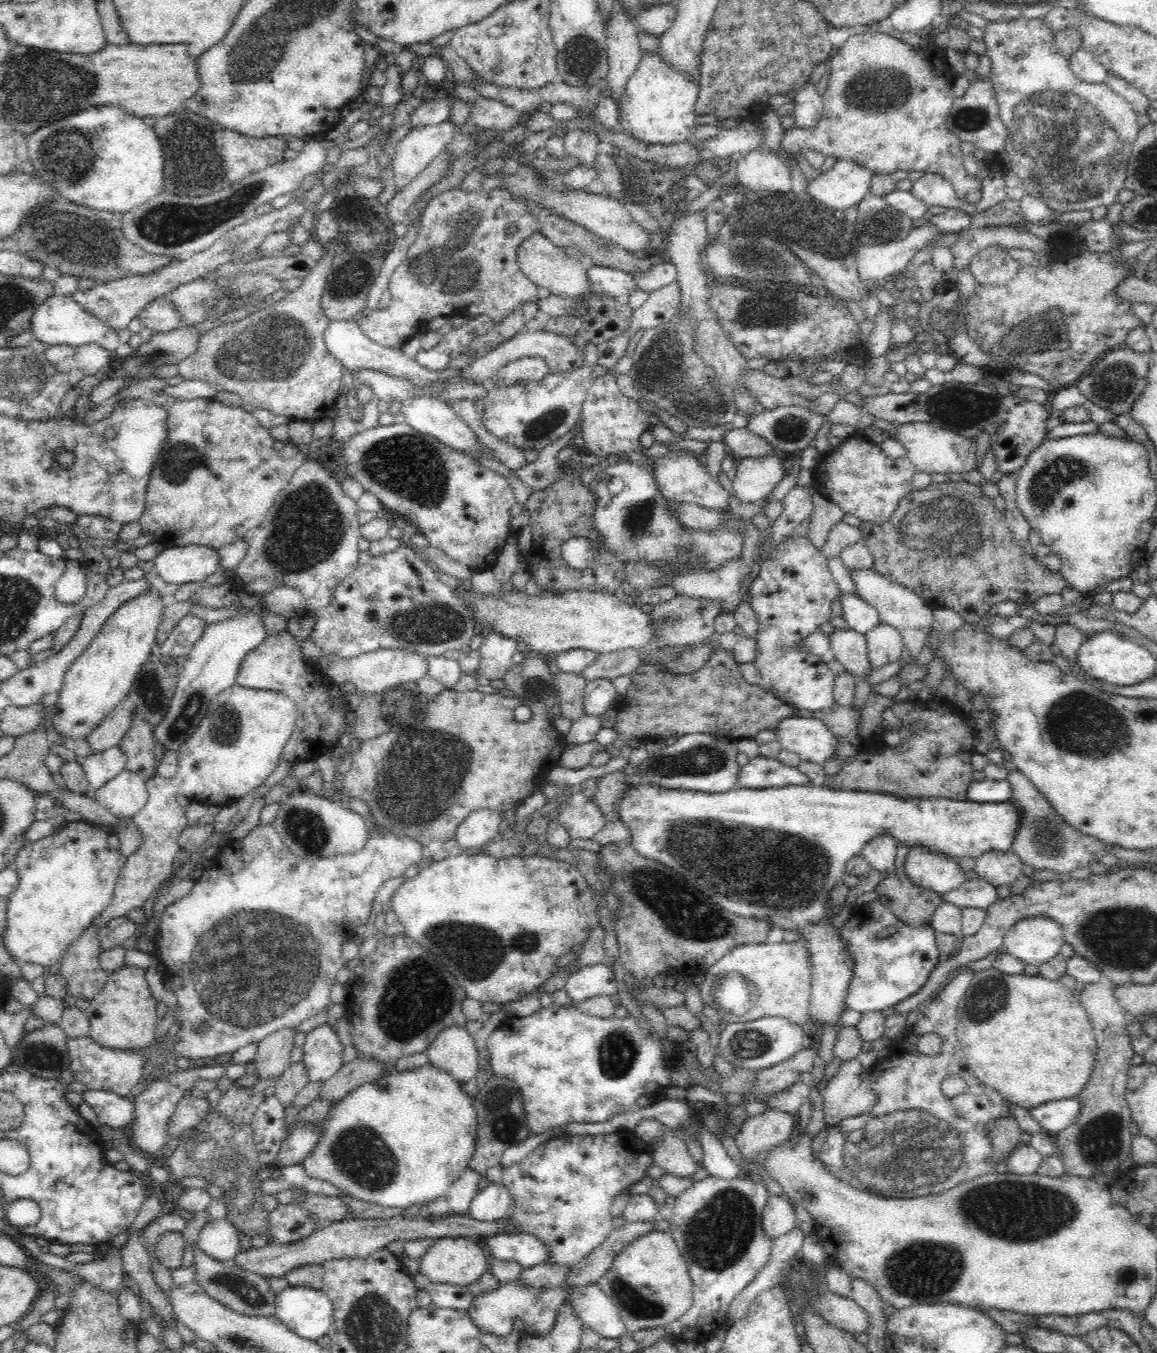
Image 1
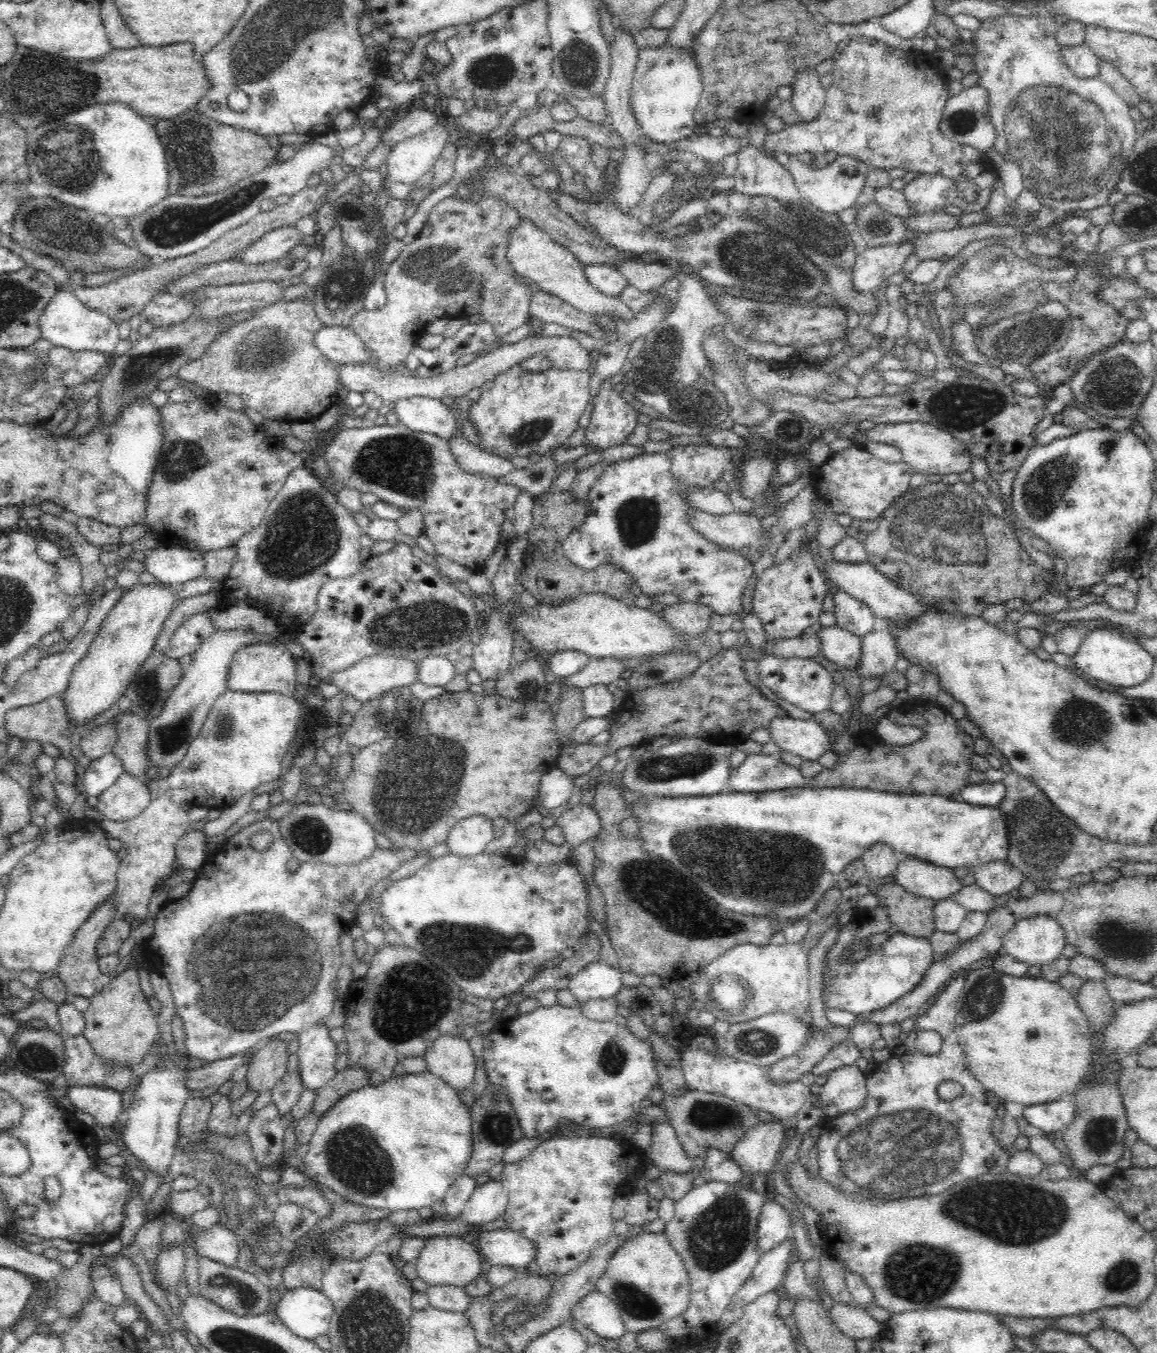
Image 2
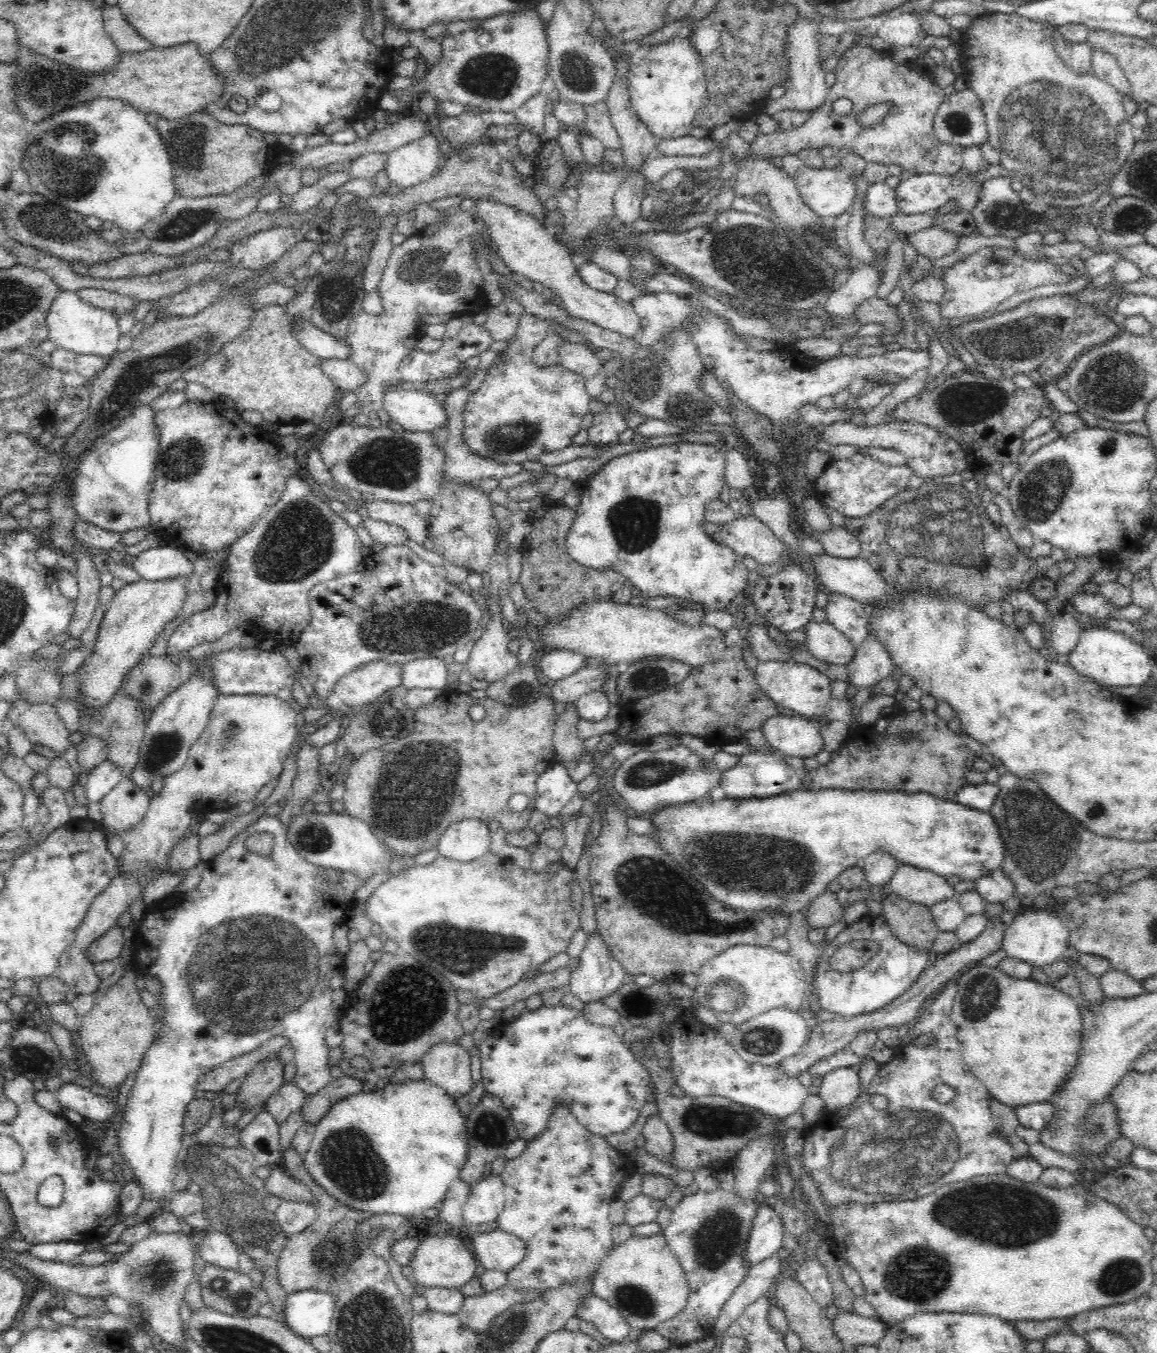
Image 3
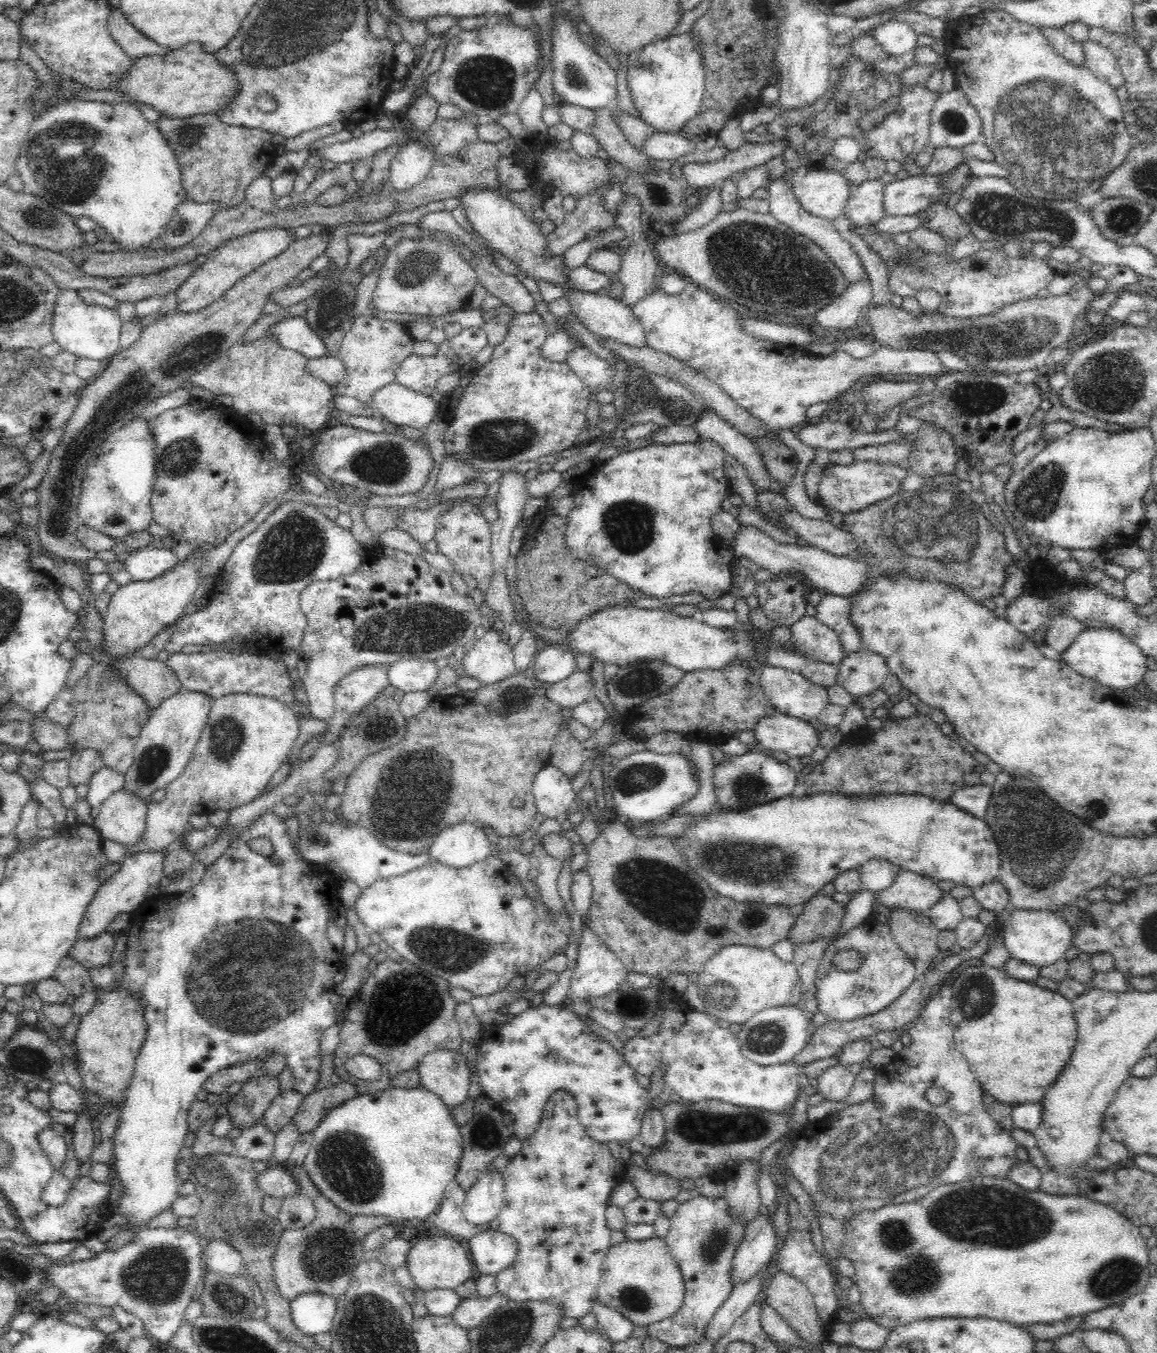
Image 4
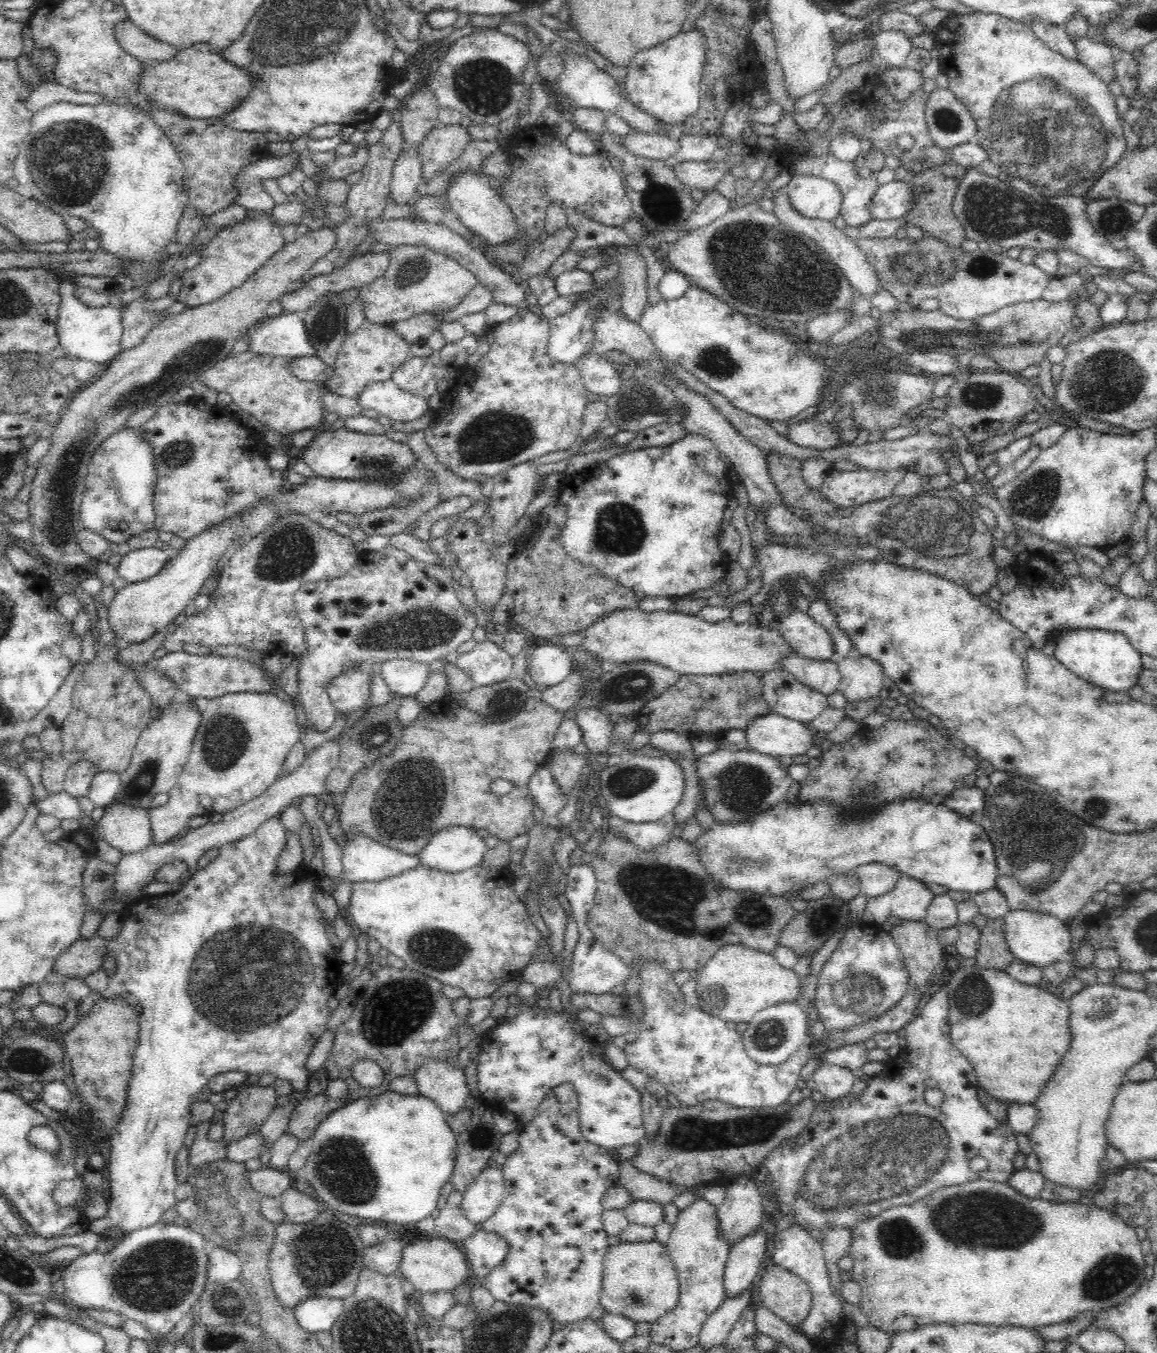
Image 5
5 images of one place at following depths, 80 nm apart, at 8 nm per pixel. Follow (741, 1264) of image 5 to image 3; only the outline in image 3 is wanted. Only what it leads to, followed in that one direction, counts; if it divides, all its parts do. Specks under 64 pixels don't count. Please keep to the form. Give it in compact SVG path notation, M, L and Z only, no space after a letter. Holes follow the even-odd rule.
M759 1205L744 1250L744 1265L757 1265L769 1259L782 1246L783 1222L770 1205Z

